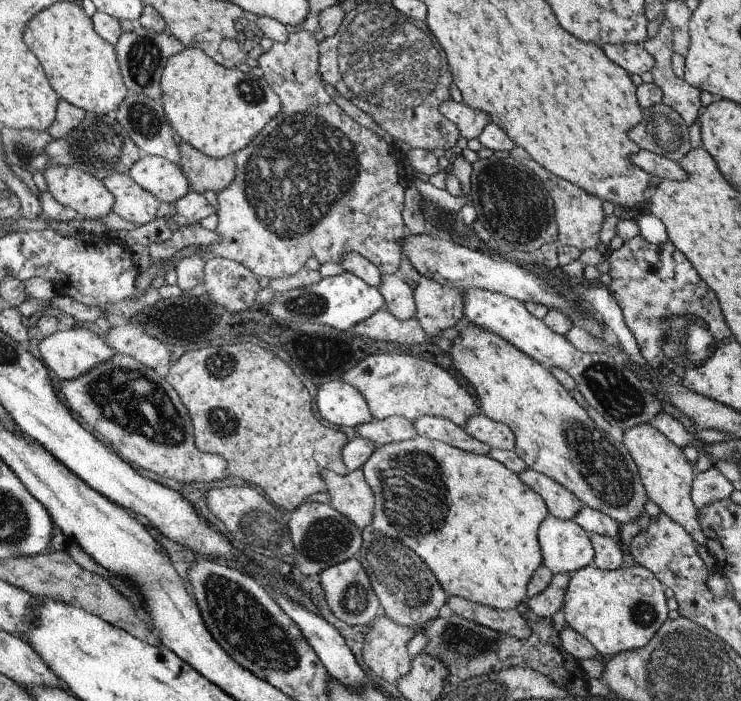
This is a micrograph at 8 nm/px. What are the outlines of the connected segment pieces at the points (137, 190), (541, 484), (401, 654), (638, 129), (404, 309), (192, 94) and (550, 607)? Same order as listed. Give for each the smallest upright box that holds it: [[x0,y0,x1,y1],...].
[[106,173,160,225],[518,469,583,520],[363,614,419,682],[628,102,690,162],[378,273,417,321],[161,46,281,158],[522,573,573,617]]

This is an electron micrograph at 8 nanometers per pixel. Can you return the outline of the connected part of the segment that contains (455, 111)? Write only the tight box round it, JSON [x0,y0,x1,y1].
[439,98,492,140]

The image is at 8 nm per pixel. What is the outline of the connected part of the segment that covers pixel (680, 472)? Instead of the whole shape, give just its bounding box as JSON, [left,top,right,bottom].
[623,423,707,546]

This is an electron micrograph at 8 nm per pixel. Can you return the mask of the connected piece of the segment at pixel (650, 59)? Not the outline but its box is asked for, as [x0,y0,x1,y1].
[602,43,655,75]

